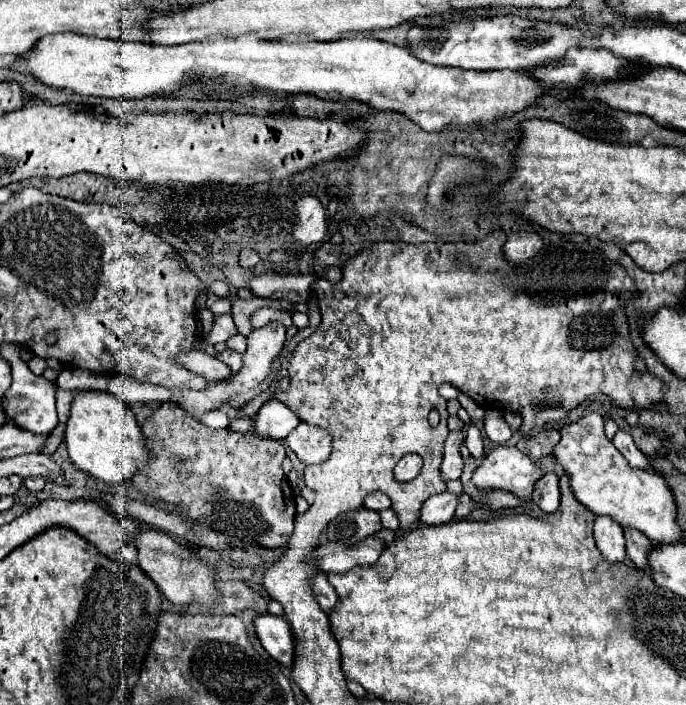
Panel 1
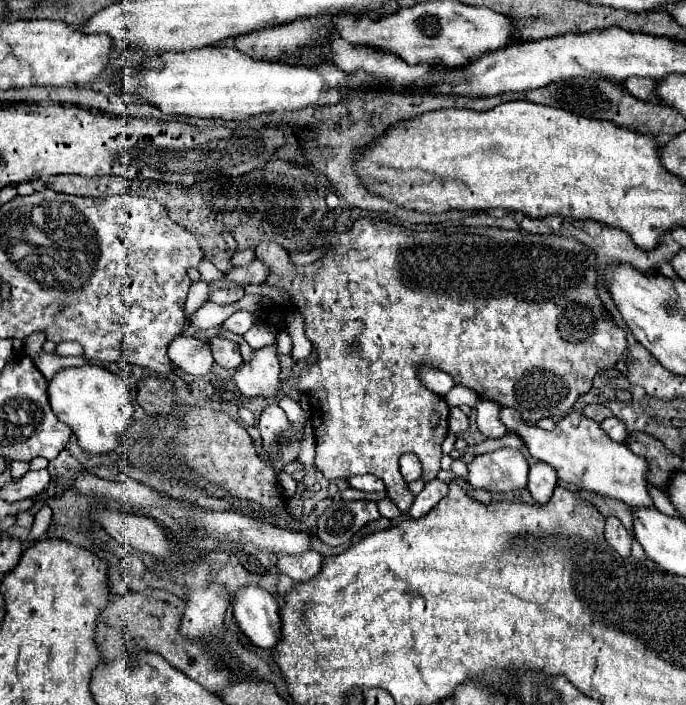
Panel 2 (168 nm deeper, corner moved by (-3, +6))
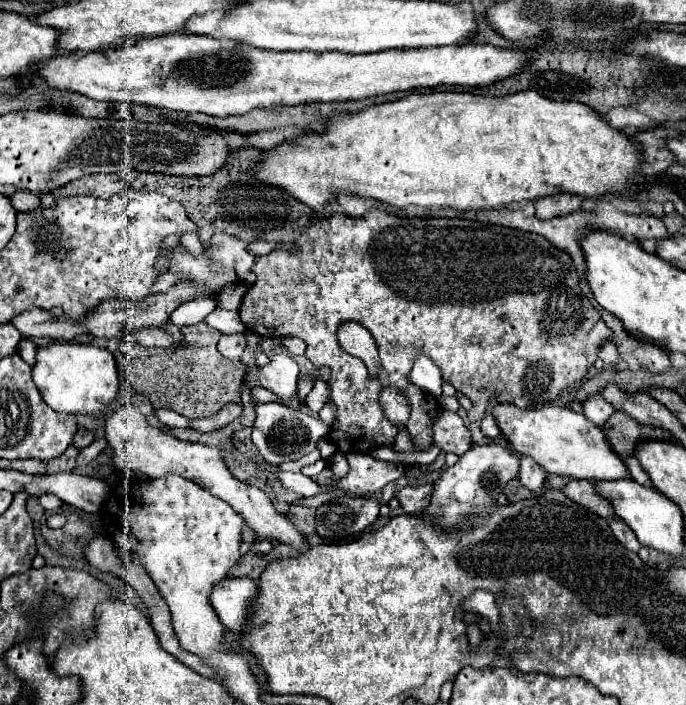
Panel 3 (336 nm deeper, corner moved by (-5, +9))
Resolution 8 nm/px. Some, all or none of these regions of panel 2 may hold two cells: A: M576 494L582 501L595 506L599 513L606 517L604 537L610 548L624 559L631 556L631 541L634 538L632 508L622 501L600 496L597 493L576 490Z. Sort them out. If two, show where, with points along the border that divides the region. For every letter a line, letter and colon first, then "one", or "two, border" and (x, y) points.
A: two, border (606, 518), (609, 515), (615, 516), (631, 533)

